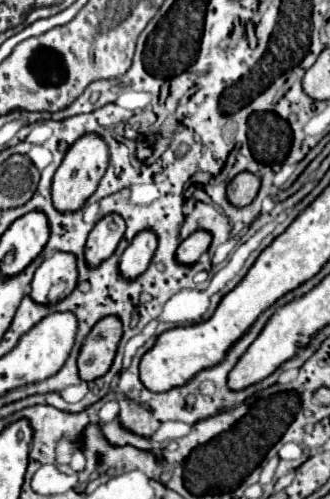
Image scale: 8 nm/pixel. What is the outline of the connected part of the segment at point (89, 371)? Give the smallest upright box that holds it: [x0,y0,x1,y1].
[77,316,121,382]

